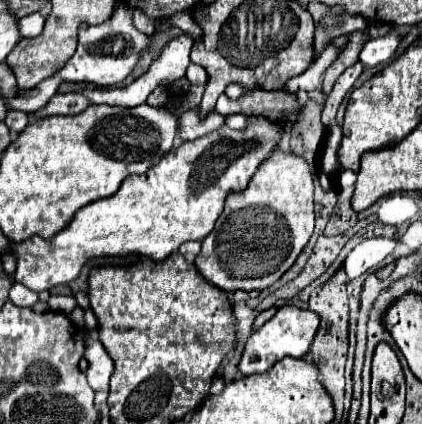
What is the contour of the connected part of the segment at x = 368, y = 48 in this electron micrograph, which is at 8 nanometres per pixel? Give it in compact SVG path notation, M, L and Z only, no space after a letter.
M391 28L385 36L379 36L379 38L373 38L369 40L361 54L359 54L359 60L365 68L371 68L371 66L377 66L377 64L383 64L383 62L389 62L393 58L393 54L397 52L399 44L403 42L405 34L401 34L397 28Z

